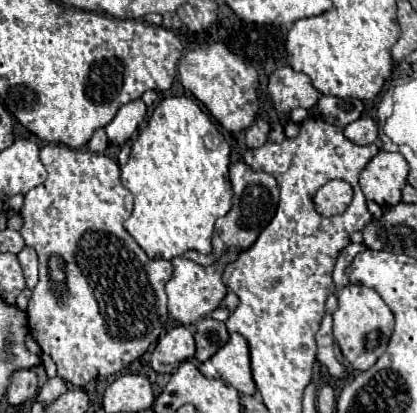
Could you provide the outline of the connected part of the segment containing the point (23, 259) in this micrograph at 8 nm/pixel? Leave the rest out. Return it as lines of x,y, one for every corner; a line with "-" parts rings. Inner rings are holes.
24,247
24,249
18,253
18,261
20,261
22,269
24,269
26,287
28,287
28,289
34,289
36,283
38,283
38,257
36,257
34,249

